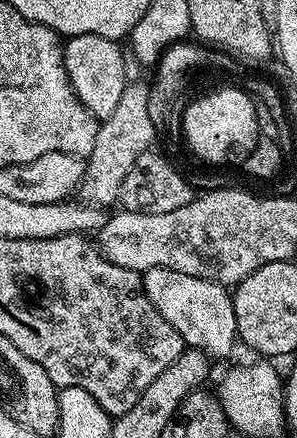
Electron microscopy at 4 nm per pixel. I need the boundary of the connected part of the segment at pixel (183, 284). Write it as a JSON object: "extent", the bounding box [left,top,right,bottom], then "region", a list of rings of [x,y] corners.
{"extent":[141,267,238,361],"region":[[[162,267],[147,269],[141,275],[141,280],[151,305],[155,305],[155,309],[163,313],[163,318],[172,325],[175,333],[183,337],[186,348],[199,349],[204,355],[208,355],[210,360],[217,361],[217,359],[227,358],[232,353],[233,346],[238,346],[233,296],[226,284],[207,281],[203,277],[191,277],[191,273],[175,273],[175,269],[163,269]]]}

